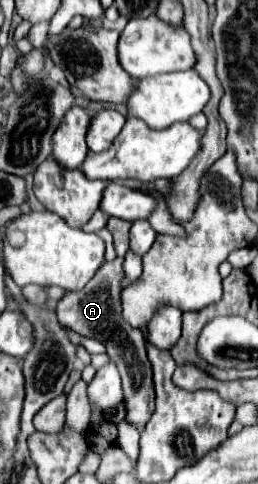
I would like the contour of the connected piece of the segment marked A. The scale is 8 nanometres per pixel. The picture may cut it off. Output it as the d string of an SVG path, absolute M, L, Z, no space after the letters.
M115 258L113 262L103 262L101 270L95 274L95 278L91 278L91 282L87 282L87 286L83 290L67 292L59 300L57 318L59 318L59 324L63 324L63 328L67 328L67 330L73 330L73 332L77 332L81 336L95 336L101 342L105 340L107 354L117 362L121 378L123 378L123 394L125 394L125 408L127 408L125 420L129 424L133 424L141 432L141 430L145 430L151 414L155 412L155 390L153 390L153 378L151 378L151 364L149 364L147 354L145 354L143 334L139 334L139 330L129 326L127 322L123 324L123 318L121 318L121 306L119 306L119 294L121 294L119 282L121 280L123 280L123 258Z

